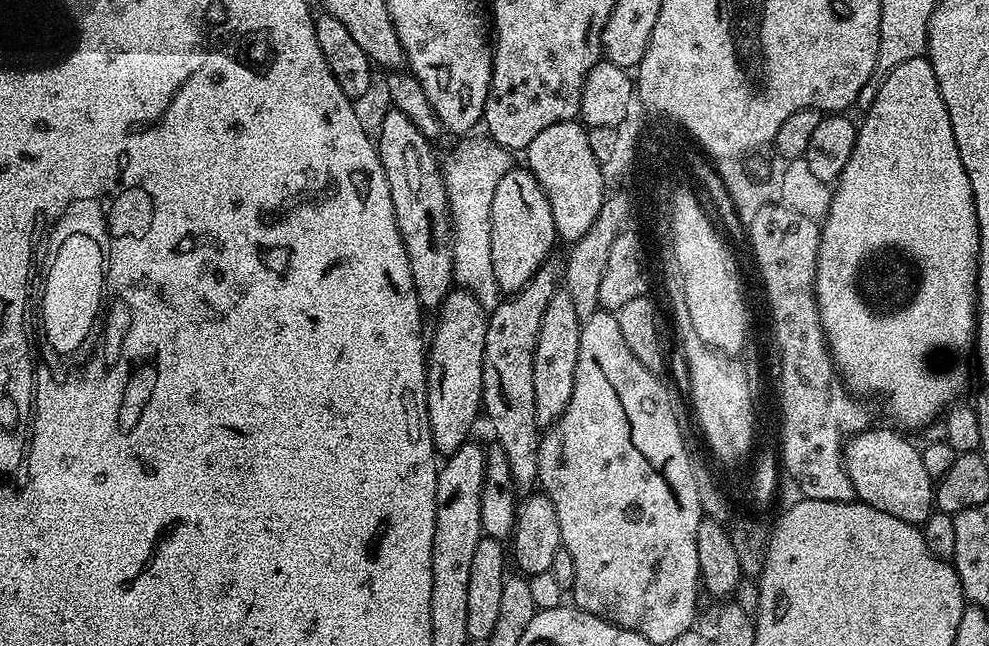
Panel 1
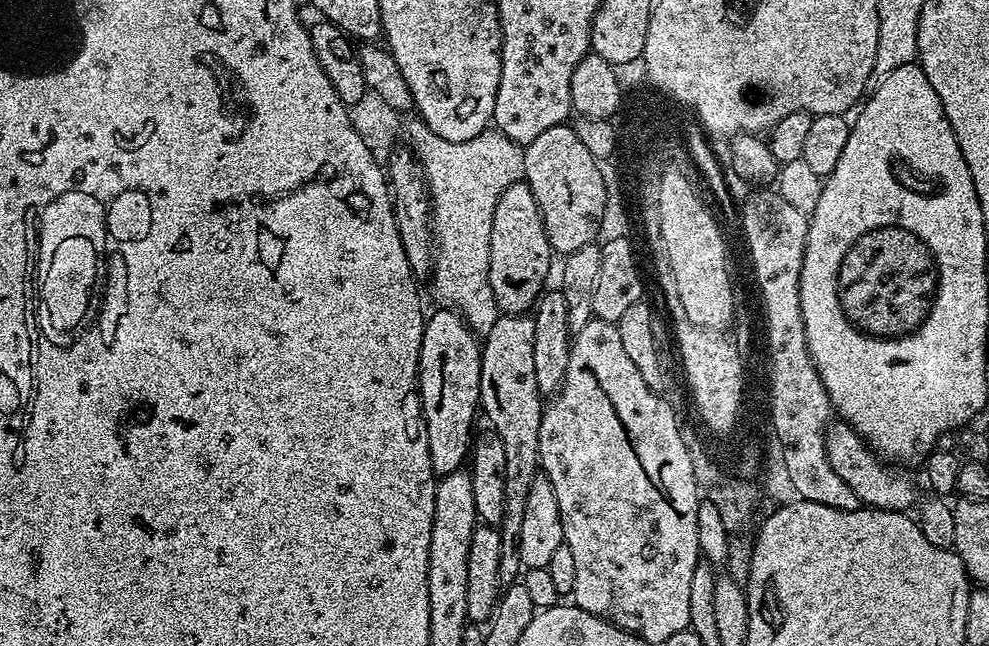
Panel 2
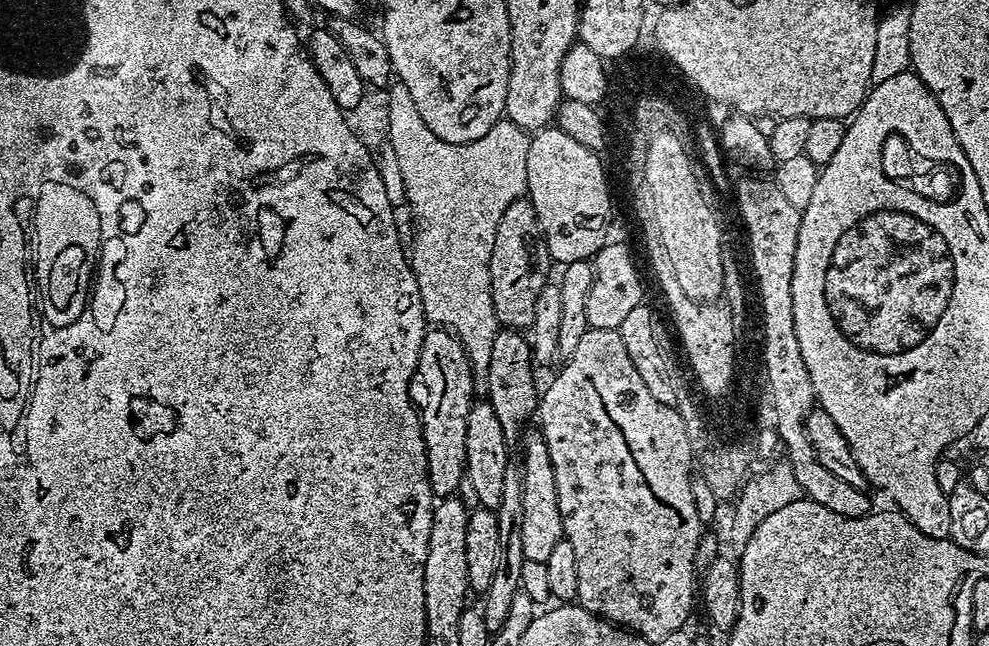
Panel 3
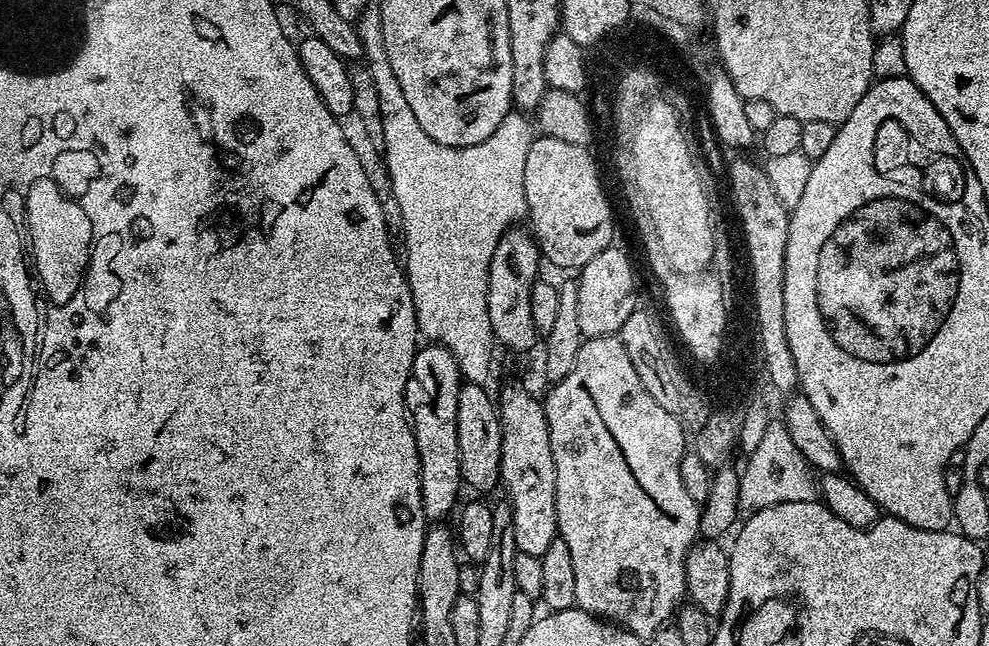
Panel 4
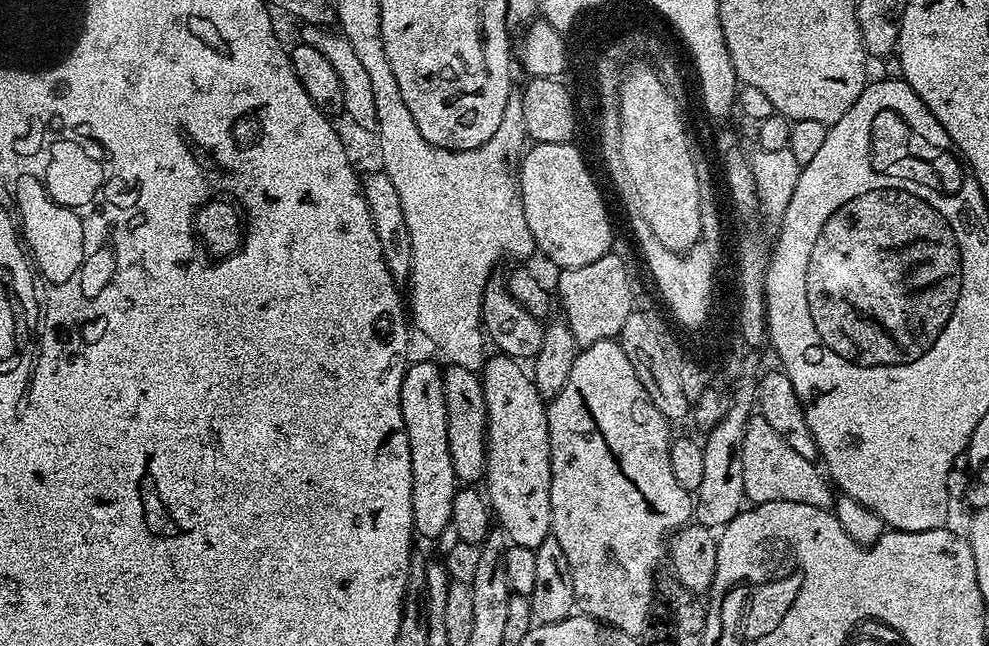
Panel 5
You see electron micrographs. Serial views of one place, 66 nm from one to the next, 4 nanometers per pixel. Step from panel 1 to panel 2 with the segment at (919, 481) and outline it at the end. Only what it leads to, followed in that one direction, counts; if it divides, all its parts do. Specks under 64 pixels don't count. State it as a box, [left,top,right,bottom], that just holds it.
[824,422,917,513]

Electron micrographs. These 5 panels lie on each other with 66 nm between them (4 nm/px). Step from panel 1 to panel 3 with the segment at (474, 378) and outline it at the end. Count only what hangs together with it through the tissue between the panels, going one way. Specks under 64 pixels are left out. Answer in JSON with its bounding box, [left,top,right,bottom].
[408,326,474,497]

